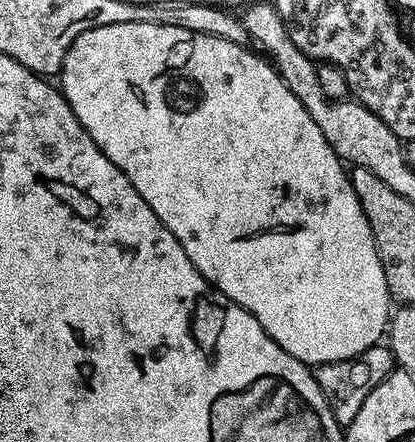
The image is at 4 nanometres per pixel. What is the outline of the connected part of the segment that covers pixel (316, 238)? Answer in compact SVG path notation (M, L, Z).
M105 25L101 29L89 29L73 41L63 58L62 79L63 96L101 153L105 153L105 157L109 157L109 161L113 161L113 165L129 177L133 189L145 197L145 205L149 205L165 229L181 241L181 249L189 253L189 261L193 261L195 268L221 294L257 317L265 333L269 333L269 337L273 337L285 353L308 365L332 363L357 357L357 353L365 353L365 349L376 346L382 335L384 338L393 311L391 294L387 291L385 273L377 257L369 221L361 209L361 201L357 201L357 193L353 193L348 168L329 141L325 141L325 133L317 129L317 121L309 117L305 105L293 97L289 85L285 85L283 78L262 54L248 46L233 45L233 41L221 41L221 37L189 33L189 29L173 29L173 25Z

